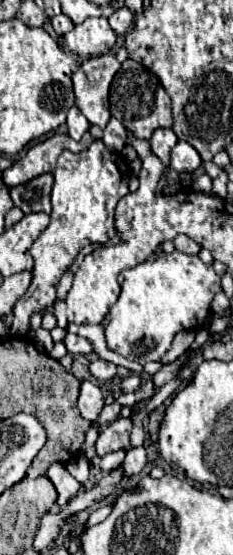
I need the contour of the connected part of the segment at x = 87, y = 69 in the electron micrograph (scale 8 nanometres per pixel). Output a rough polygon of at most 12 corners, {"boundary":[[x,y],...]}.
{"boundary":[[107,53],[71,77],[75,105],[91,125],[111,119],[109,85],[121,65]]}

